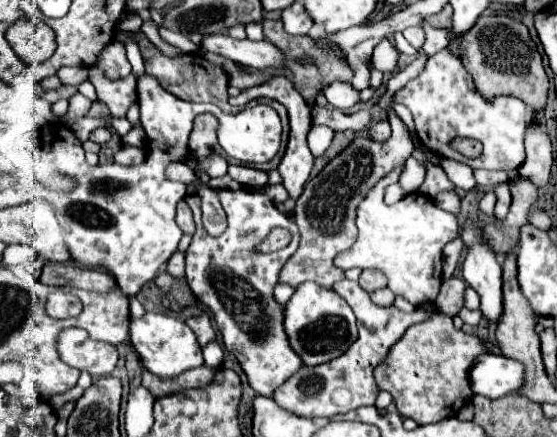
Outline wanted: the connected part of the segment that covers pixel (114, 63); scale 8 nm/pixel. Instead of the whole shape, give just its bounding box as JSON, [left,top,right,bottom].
[96,41,132,79]

